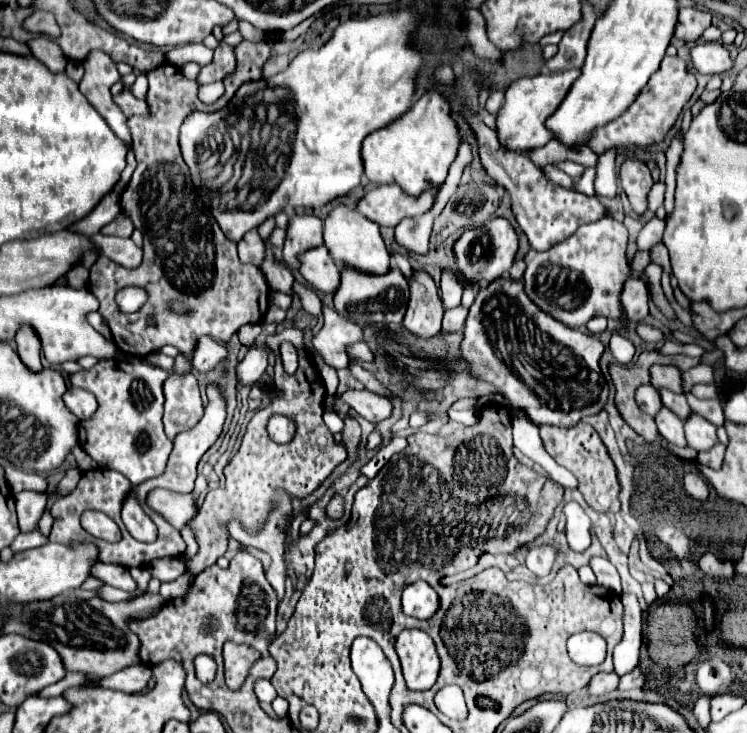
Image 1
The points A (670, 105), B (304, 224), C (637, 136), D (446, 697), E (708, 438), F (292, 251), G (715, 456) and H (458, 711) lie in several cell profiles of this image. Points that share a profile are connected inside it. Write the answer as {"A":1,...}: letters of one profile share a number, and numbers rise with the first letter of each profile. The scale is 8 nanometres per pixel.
{"A":1,"B":2,"C":1,"D":3,"E":4,"F":2,"G":5,"H":3}

